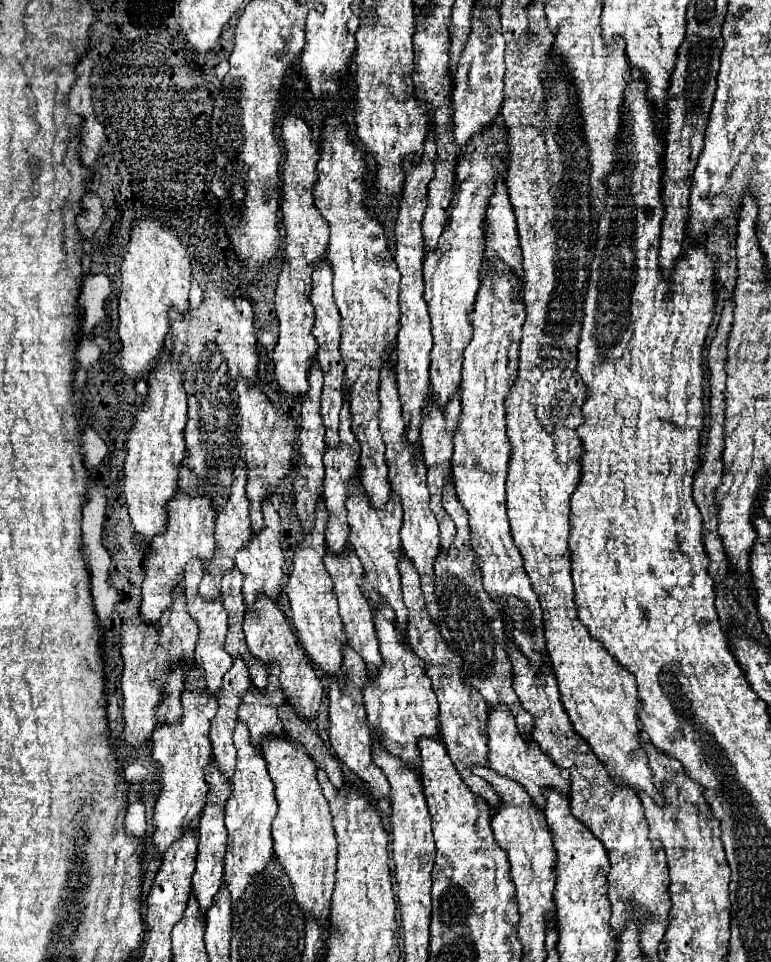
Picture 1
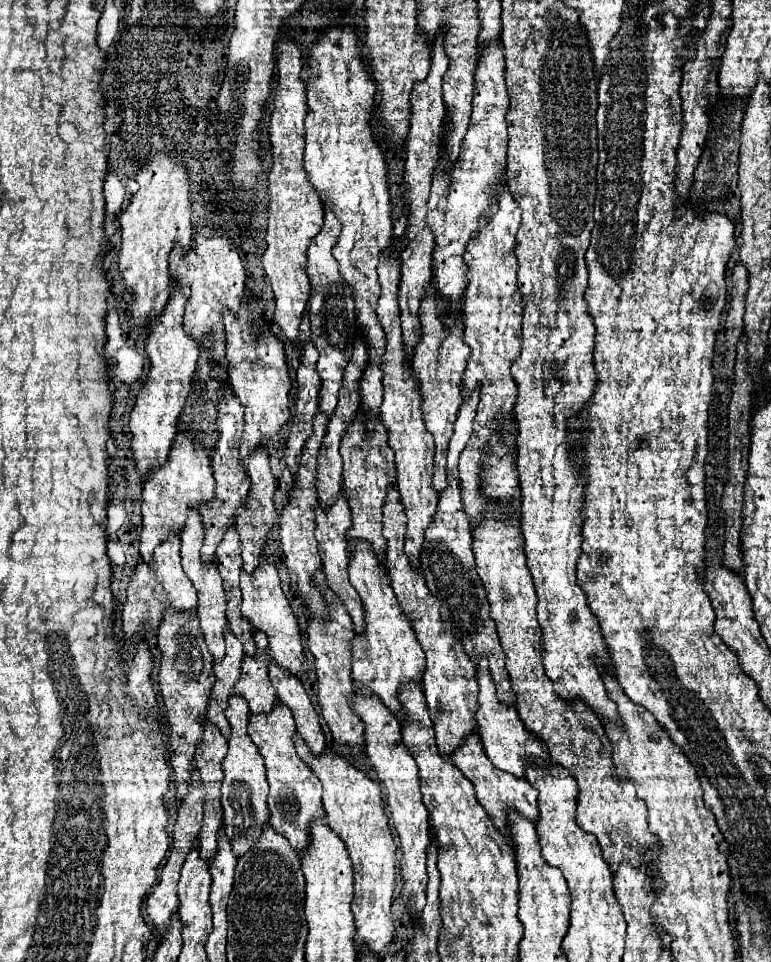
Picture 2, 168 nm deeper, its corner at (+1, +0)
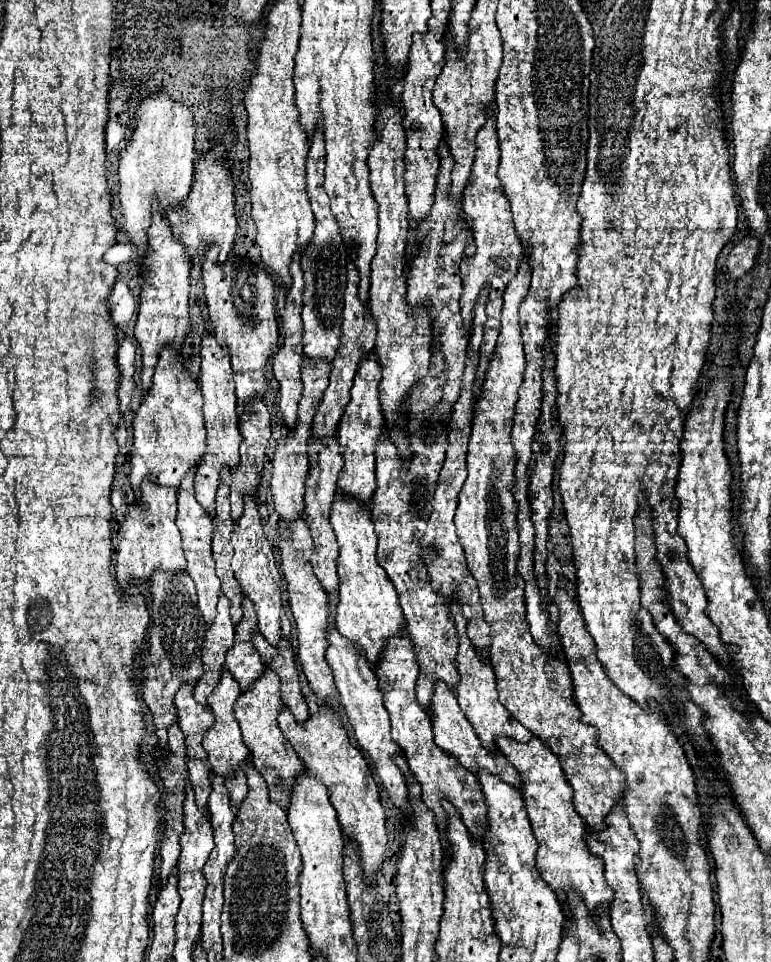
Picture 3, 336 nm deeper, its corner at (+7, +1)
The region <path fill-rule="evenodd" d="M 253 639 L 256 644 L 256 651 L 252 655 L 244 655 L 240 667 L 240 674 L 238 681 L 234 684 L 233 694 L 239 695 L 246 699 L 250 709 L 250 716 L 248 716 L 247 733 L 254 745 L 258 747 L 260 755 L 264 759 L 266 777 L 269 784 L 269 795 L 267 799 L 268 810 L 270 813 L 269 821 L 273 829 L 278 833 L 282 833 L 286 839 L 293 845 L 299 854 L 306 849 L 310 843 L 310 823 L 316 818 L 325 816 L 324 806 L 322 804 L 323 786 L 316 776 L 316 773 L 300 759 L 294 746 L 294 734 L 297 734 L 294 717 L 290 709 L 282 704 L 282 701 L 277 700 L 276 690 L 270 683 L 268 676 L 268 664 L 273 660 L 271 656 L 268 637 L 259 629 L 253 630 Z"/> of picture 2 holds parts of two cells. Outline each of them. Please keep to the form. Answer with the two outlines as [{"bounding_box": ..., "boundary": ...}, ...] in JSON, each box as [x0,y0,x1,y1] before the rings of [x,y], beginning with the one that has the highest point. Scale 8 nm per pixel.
[{"bounding_box":[233,629,276,714],"boundary":[[[259,629],[253,630],[253,639],[256,644],[256,651],[252,655],[244,655],[240,667],[240,674],[238,681],[234,684],[233,694],[239,695],[246,699],[251,714],[269,713],[274,708],[276,698],[276,690],[270,683],[268,676],[268,664],[273,660],[271,656],[268,637]]]},{"bounding_box":[247,700,326,854],"boundary":[[[276,700],[269,713],[248,716],[247,733],[264,759],[269,784],[269,821],[273,829],[282,833],[296,851],[302,854],[310,843],[310,823],[326,814],[322,804],[322,783],[316,773],[300,759],[294,746],[294,734],[297,734],[294,717],[282,701]]]}]

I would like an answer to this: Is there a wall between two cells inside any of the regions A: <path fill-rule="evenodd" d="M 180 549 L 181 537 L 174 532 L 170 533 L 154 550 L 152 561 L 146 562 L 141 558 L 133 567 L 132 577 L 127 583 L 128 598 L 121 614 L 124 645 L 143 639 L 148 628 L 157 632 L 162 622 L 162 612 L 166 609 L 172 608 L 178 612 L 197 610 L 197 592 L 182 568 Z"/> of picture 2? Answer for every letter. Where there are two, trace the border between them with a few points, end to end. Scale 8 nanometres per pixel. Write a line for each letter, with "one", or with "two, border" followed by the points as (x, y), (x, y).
A: one

